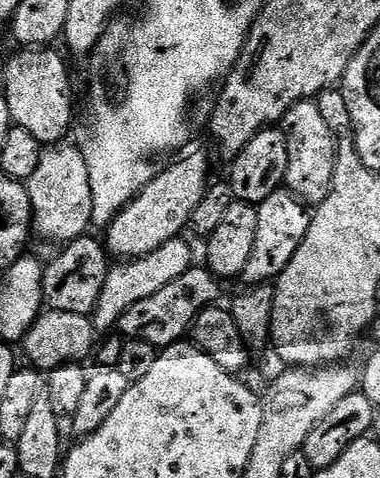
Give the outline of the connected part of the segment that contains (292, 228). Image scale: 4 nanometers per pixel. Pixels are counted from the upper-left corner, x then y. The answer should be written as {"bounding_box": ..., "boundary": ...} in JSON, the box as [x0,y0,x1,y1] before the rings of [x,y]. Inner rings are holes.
{"bounding_box":[242,189,312,285],"boundary":[[[287,189],[270,193],[270,197],[257,206],[256,212],[258,234],[254,237],[254,253],[250,253],[250,261],[242,276],[243,282],[246,281],[248,285],[267,284],[275,280],[286,269],[286,265],[290,265],[290,257],[298,253],[298,245],[302,245],[312,220],[309,208]]]}

